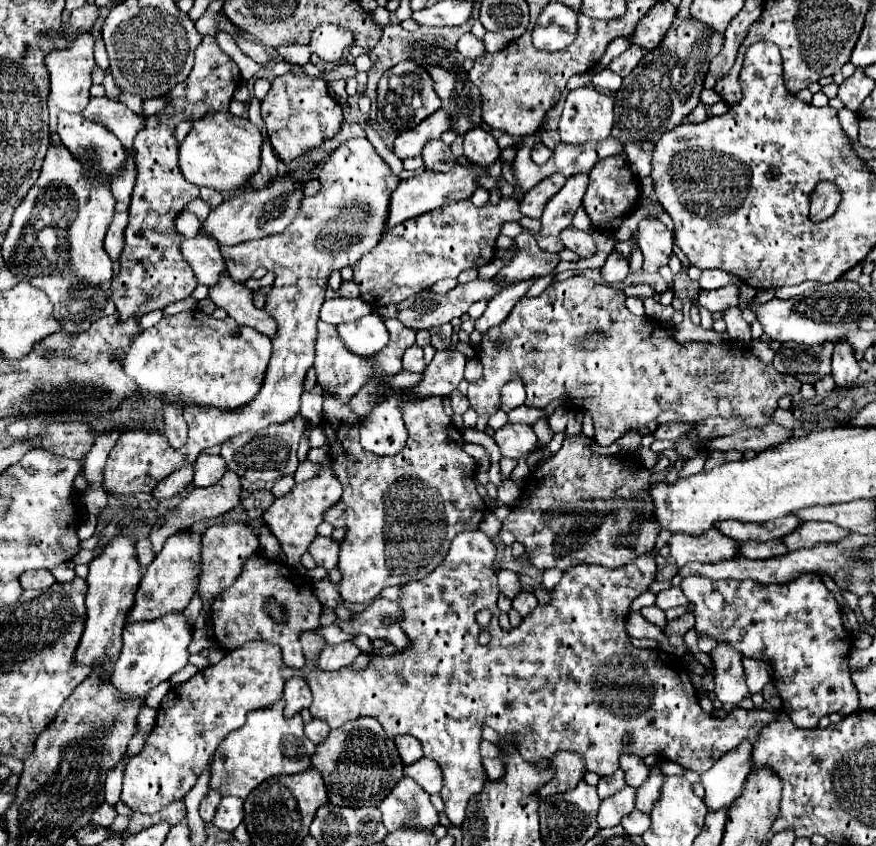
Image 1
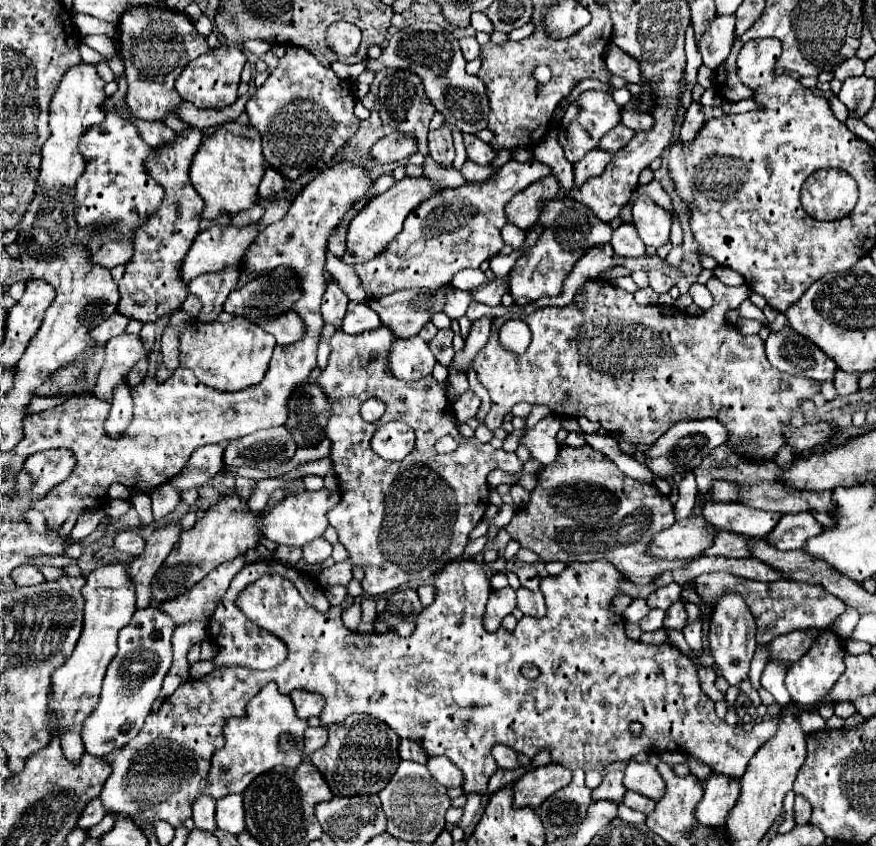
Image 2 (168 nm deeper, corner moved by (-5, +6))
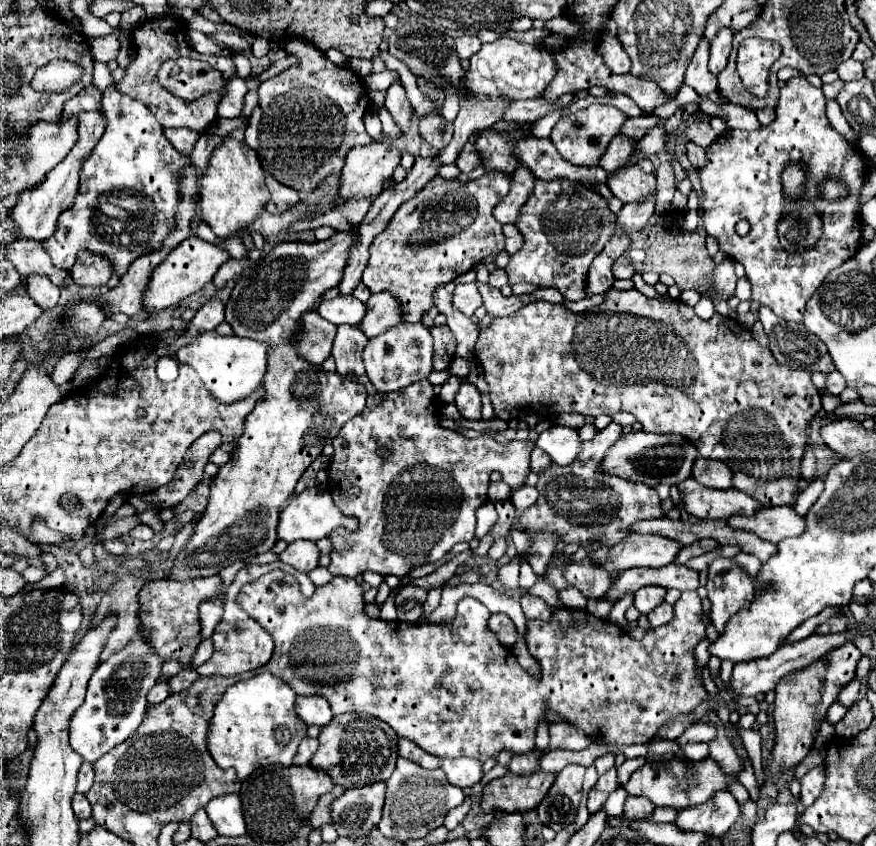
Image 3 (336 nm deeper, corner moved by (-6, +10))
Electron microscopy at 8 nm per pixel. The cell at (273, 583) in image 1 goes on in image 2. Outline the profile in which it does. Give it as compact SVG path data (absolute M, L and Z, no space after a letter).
M274 559L270 561L256 561L256 563L248 563L244 565L244 569L234 577L234 581L230 583L226 595L222 597L220 605L216 607L210 623L208 623L208 633L210 633L210 641L214 641L214 645L218 647L218 655L216 655L216 667L232 667L232 665L242 665L242 667L250 667L250 669L272 669L276 665L280 665L286 657L288 657L288 649L286 645L282 645L282 641L278 641L278 637L272 637L270 631L264 631L262 627L258 627L256 623L252 623L236 605L238 593L242 593L242 589L246 589L250 583L258 581L262 575L282 575L288 581L294 583L294 587L300 591L300 595L304 597L304 601L308 605L312 605L314 609L318 609L320 613L326 613L330 609L330 603L322 591L322 587L318 585L318 581L312 577L290 567L290 565L282 565Z

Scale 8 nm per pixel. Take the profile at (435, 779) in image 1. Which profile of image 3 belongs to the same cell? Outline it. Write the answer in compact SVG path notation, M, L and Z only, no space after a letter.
M469 757L459 759L443 759L441 765L443 773L447 775L447 781L457 787L473 787L483 779L483 763Z

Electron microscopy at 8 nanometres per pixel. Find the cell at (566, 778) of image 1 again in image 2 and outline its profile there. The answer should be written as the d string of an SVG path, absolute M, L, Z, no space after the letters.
M548 763L524 773L514 785L514 807L538 807L558 789L570 785L572 771L558 763Z

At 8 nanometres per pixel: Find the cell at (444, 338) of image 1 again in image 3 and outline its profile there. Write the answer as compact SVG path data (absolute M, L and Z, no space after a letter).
M439 325L431 329L431 335L435 339L435 361L433 361L433 371L445 371L453 357L455 357L455 347L457 341L453 337L453 331L449 329L449 325Z

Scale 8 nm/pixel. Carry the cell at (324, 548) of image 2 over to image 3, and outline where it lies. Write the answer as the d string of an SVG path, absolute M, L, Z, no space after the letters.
M295 541L279 555L279 559L301 573L309 573L317 567L319 551L313 541Z

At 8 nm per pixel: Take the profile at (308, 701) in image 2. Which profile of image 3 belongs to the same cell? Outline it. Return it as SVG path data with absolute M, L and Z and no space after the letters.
M297 697L295 701L295 711L299 715L299 719L305 725L317 725L317 727L325 727L331 723L333 715L329 709L329 703L325 701L325 697Z

